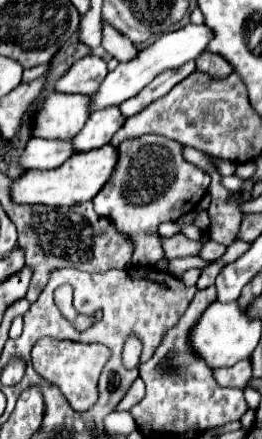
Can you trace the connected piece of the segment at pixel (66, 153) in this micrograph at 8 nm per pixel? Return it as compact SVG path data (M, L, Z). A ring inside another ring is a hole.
M33 137L27 141L19 157L19 165L25 171L29 169L47 171L63 165L71 155L73 155L73 149L69 141L47 141L47 139Z

